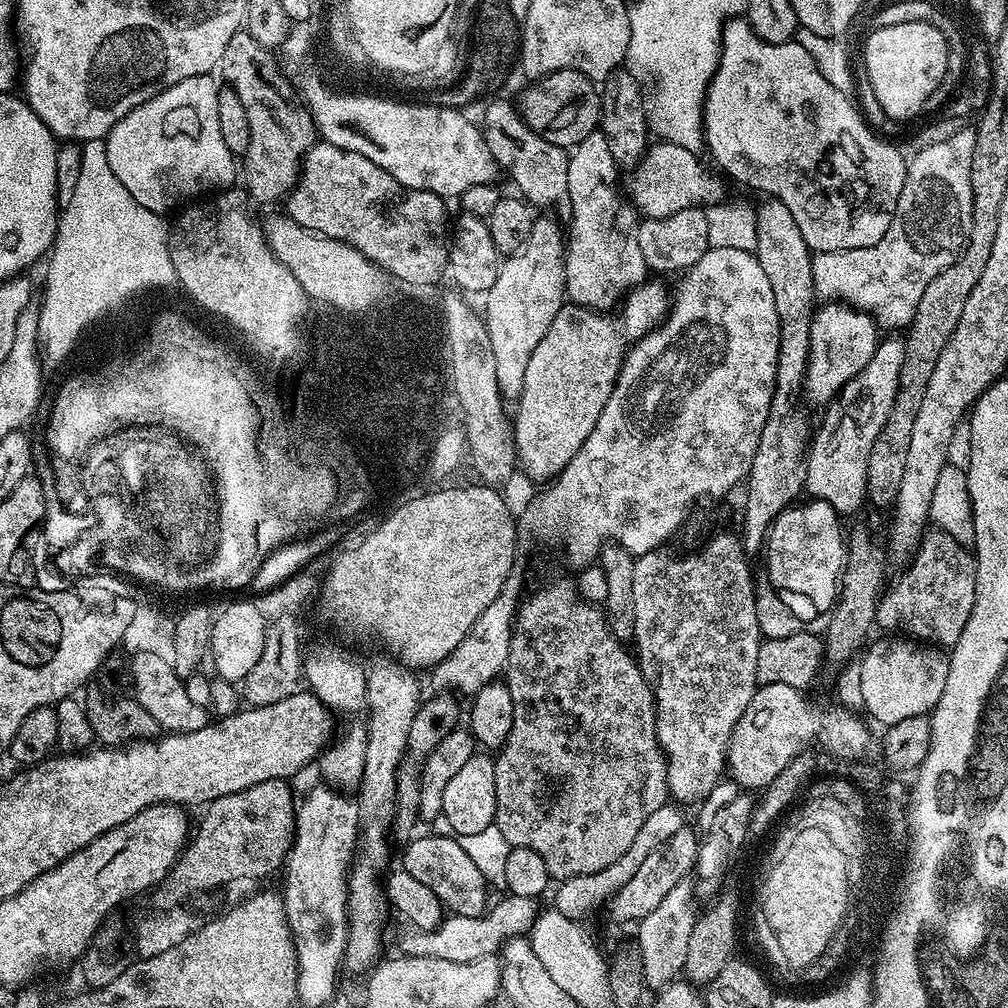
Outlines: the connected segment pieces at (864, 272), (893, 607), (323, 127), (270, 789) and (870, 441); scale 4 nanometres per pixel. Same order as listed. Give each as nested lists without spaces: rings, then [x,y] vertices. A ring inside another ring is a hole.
[[[965,126],[958,134],[951,135],[946,142],[933,142],[922,154],[908,160],[906,182],[898,198],[896,212],[892,215],[890,230],[874,246],[858,250],[838,250],[837,252],[817,252],[812,257],[814,290],[824,302],[843,302],[873,317],[881,329],[907,329],[922,293],[946,266],[950,266],[963,254],[970,238],[972,221],[972,187],[970,186],[970,162],[974,158],[976,133]]]
[[[932,528],[925,531],[906,567],[894,586],[881,595],[875,623],[886,632],[951,648],[962,636],[977,593],[977,566],[973,551],[945,531]]]
[[[309,75],[302,100],[323,143],[370,158],[402,186],[426,190],[445,198],[459,198],[470,186],[491,184],[498,176],[496,159],[484,141],[483,131],[455,108],[402,108],[380,101],[344,99],[320,88],[321,77]]]
[[[267,780],[258,782],[258,786],[250,786],[241,792],[226,794],[211,801],[206,808],[208,813],[200,820],[197,832],[195,829],[184,851],[177,857],[175,866],[165,873],[166,878],[155,888],[152,904],[156,908],[153,909],[169,912],[168,910],[194,894],[242,880],[262,878],[277,867],[278,870],[285,863],[288,851],[295,841],[297,805],[294,800],[292,802],[292,792],[288,786],[283,780]]]
[[[881,339],[874,350],[874,358],[862,366],[860,373],[842,386],[842,390],[823,409],[820,429],[815,429],[808,450],[808,473],[804,479],[807,495],[813,500],[829,503],[841,517],[866,504],[868,483],[866,470],[870,450],[890,418],[894,398],[898,394],[898,378],[902,374],[904,341]]]

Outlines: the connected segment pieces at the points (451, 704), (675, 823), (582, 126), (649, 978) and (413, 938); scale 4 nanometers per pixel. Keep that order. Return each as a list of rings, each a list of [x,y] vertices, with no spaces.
[[[432,694],[432,696],[421,703],[416,712],[414,722],[410,722],[408,731],[408,750],[400,769],[396,775],[396,815],[392,822],[392,836],[395,841],[407,841],[417,831],[416,820],[421,819],[420,814],[420,771],[424,768],[424,759],[450,734],[453,728],[461,723],[460,704],[461,701],[452,694]]]
[[[672,802],[663,804],[658,810],[654,810],[653,814],[650,814],[650,817],[643,822],[642,830],[638,830],[634,842],[630,842],[630,850],[626,850],[626,854],[622,854],[618,862],[610,862],[606,870],[598,870],[594,874],[582,874],[563,881],[557,887],[560,889],[556,892],[554,907],[562,914],[568,915],[570,919],[579,921],[587,912],[594,911],[599,904],[607,905],[619,888],[637,873],[638,866],[649,857],[650,852],[657,849],[662,842],[666,842],[672,834],[677,834],[678,830],[686,824],[686,818],[681,811],[683,809]]]
[[[560,70],[535,79],[518,99],[520,116],[540,137],[559,148],[570,150],[597,131],[601,114],[601,93],[580,71]]]
[[[684,879],[678,882],[674,890],[650,914],[638,921],[640,929],[636,932],[636,944],[640,947],[638,956],[642,961],[643,980],[649,989],[659,990],[683,973],[691,931],[694,930],[698,917],[696,900],[698,901],[698,896],[694,891],[693,881]]]
[[[511,894],[505,897],[505,900],[498,901],[496,905],[493,903],[481,916],[462,917],[448,914],[432,932],[409,930],[400,940],[399,951],[405,956],[429,956],[451,962],[471,962],[482,955],[497,953],[508,937],[528,934],[538,915],[535,899]]]

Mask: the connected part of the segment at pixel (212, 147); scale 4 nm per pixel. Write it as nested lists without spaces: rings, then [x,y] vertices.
[[[209,74],[182,78],[182,82],[163,88],[157,96],[142,102],[142,106],[130,110],[126,118],[122,118],[108,131],[104,140],[106,162],[110,162],[114,178],[118,178],[122,186],[126,186],[134,202],[146,206],[146,210],[167,214],[175,204],[183,205],[193,198],[215,194],[237,183],[238,160],[226,146],[222,130],[218,126],[218,94],[221,85],[216,84],[214,77],[215,75]]]

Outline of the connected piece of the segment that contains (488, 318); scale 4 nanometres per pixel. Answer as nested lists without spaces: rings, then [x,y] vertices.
[[[540,214],[533,219],[530,226],[530,238],[514,254],[503,257],[499,265],[497,280],[483,297],[484,308],[482,317],[486,330],[489,332],[491,349],[494,350],[495,369],[497,370],[497,384],[500,395],[505,401],[519,401],[522,382],[526,378],[526,362],[530,362],[530,354],[534,354],[534,346],[542,342],[542,334],[550,330],[550,322],[558,314],[558,310],[566,303],[564,291],[564,254],[566,251],[566,232],[555,220],[555,215]]]

